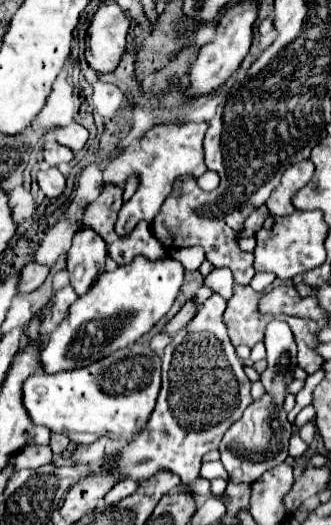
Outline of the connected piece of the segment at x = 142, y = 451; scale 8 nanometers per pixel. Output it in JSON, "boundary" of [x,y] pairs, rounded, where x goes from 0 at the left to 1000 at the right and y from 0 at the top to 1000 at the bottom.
{"boundary":[[[640,562],[634,570],[622,570],[610,589],[592,596],[592,604],[544,634],[520,642],[520,653],[502,661],[489,680],[489,741],[477,749],[471,775],[441,810],[441,825],[423,825],[393,848],[344,855],[314,870],[314,878],[338,878],[338,886],[350,886],[363,909],[399,909],[435,916],[459,909],[459,901],[477,901],[483,893],[508,893],[544,905],[556,924],[580,920],[604,905],[610,870],[628,863],[628,855],[634,859],[659,855],[683,817],[767,764],[755,756],[761,730],[743,718],[725,684],[713,680],[713,669],[683,634],[683,619],[671,611],[677,589],[683,589],[683,573],[665,562]]]}

